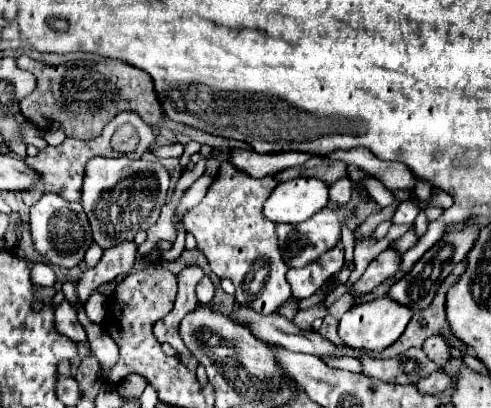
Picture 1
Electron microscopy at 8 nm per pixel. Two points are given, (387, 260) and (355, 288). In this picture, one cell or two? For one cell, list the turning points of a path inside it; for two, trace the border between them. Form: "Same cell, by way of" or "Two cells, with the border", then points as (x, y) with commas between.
Same cell, by way of (374, 272)

